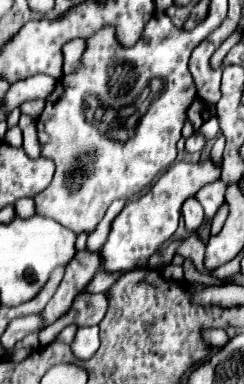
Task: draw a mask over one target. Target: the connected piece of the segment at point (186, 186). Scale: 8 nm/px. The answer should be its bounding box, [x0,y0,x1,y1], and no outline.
[100,160,220,272]

